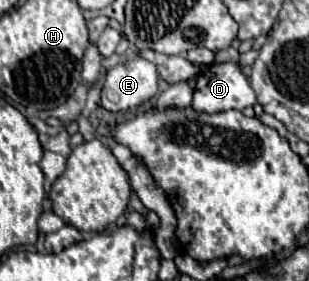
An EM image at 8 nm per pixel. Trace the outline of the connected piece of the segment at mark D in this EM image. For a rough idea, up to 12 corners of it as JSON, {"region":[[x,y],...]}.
{"region":[[240,64],[198,74],[192,108],[244,110],[256,104]]}

